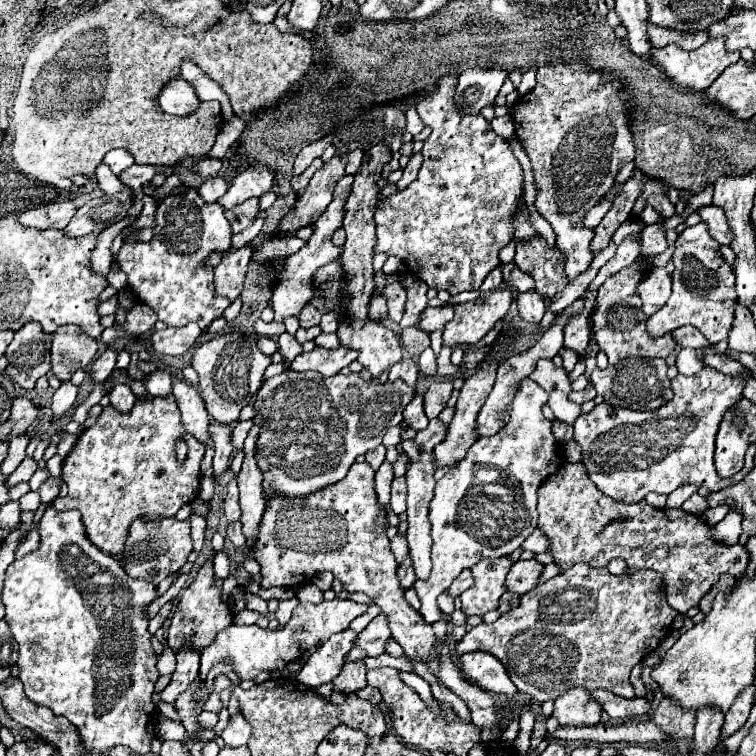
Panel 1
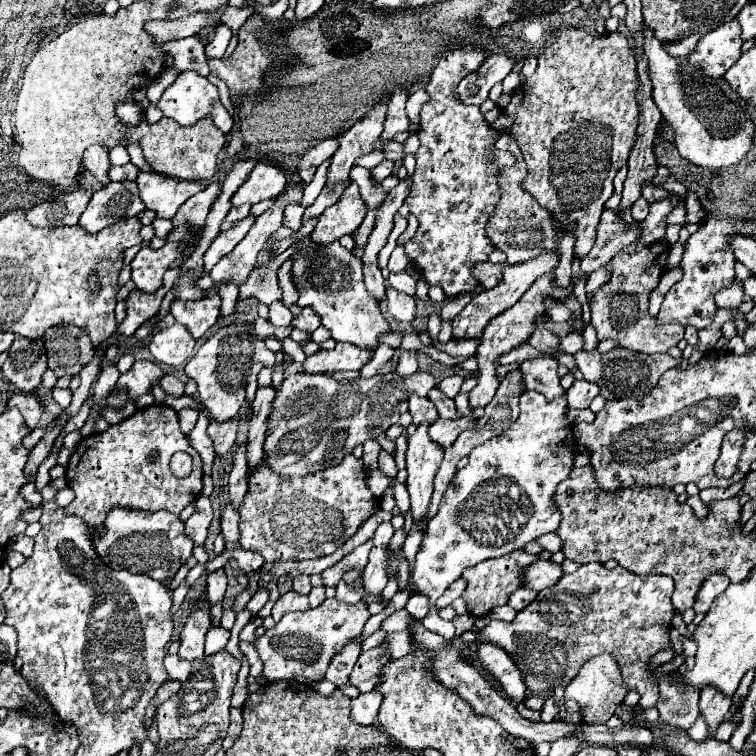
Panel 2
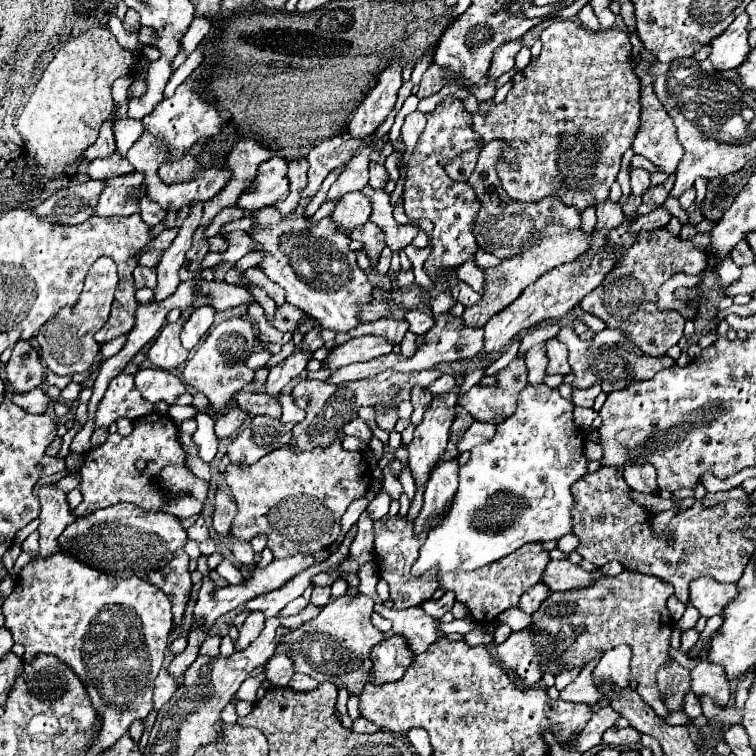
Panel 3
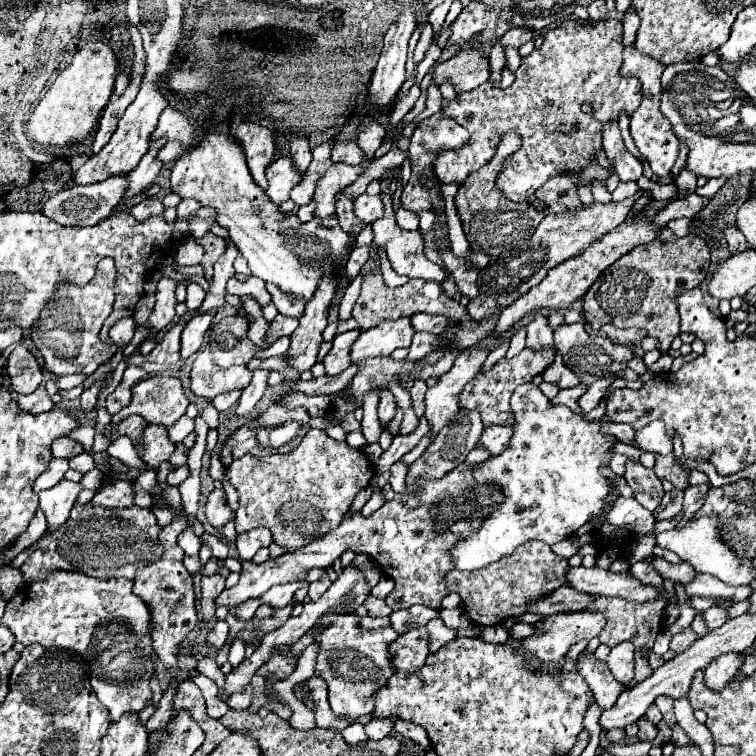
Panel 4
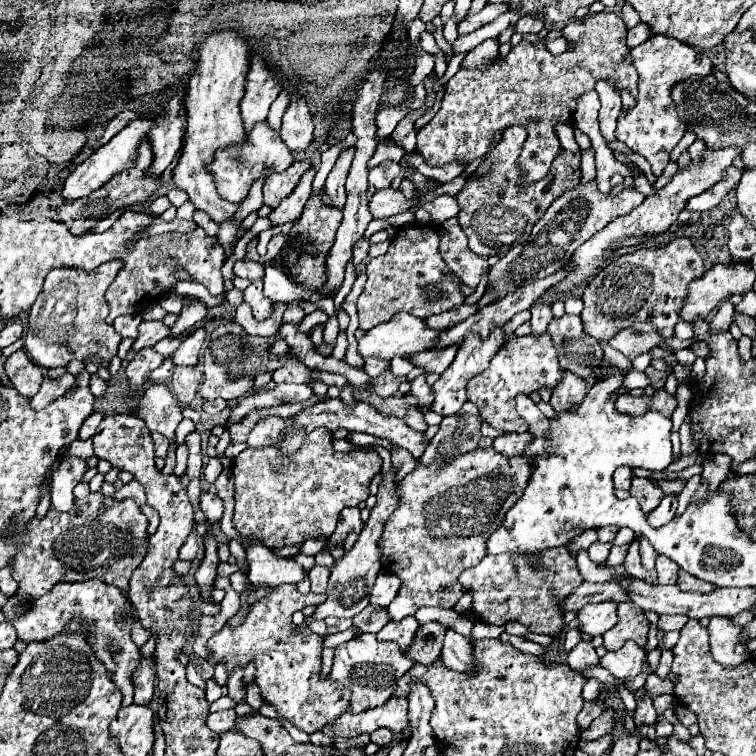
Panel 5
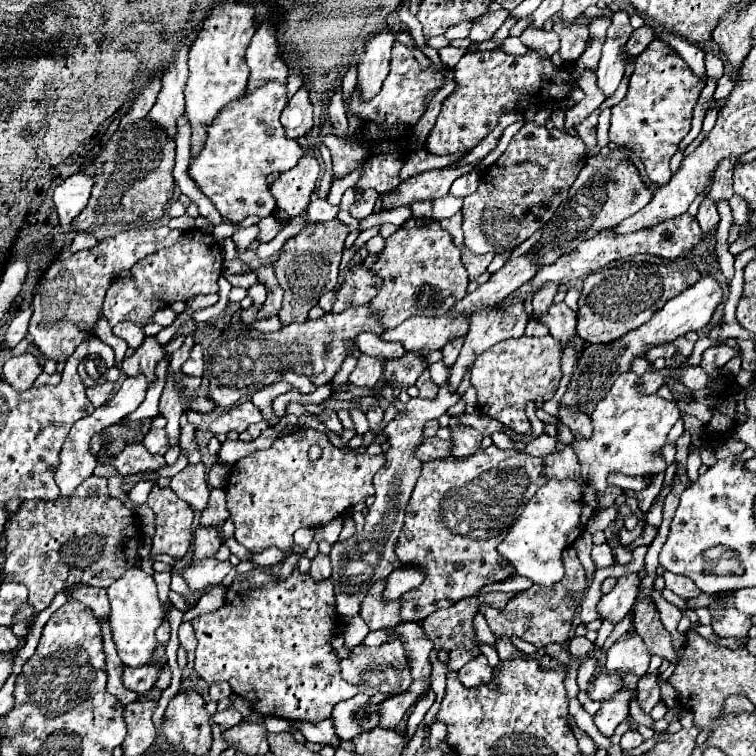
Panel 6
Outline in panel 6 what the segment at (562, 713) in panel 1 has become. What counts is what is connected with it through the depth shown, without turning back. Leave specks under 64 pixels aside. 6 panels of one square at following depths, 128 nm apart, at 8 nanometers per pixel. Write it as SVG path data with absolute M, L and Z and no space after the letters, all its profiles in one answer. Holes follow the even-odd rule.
M624 634L606 652L606 670L608 672L626 670L636 676L644 676L644 672L648 670L648 664L650 664L650 652L646 650L638 634Z

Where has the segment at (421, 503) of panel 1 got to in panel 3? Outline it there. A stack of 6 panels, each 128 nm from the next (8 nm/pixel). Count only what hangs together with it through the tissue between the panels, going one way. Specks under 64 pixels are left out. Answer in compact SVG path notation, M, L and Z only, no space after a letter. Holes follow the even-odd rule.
M456 374L456 388L452 394L442 396L442 400L434 400L424 414L424 420L414 430L414 440L406 446L410 452L410 472L416 486L424 486L432 468L438 464L444 448L448 444L448 432L454 420L454 404L456 392L462 384L462 374Z

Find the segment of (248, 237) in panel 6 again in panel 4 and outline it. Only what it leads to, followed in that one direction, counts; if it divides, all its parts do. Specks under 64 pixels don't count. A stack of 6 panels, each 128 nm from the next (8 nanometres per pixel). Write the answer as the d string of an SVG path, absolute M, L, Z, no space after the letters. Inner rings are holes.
M248 276L244 282L240 282L236 278L230 278L228 284L226 284L226 290L230 294L236 294L236 296L250 296L250 298L254 298L262 308L272 302L270 294L264 288L264 282L260 278L256 278L256 276Z

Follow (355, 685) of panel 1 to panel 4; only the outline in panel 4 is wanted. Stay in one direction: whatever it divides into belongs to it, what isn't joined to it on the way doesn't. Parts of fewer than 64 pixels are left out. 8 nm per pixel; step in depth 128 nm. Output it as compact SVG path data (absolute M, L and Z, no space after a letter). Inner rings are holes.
M416 628L412 632L400 634L388 648L392 652L392 668L396 672L412 674L424 666L428 652L428 632L426 628Z

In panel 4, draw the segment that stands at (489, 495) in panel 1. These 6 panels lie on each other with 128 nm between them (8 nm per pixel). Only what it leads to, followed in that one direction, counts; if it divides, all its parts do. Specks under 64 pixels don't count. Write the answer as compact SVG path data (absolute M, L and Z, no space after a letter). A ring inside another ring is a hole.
M534 382L520 384L512 394L510 406L516 418L510 446L502 454L490 456L488 460L474 466L476 484L496 484L496 488L504 492L504 502L500 502L500 508L492 510L492 516L486 516L482 520L480 528L472 536L458 540L450 548L454 568L458 570L484 568L512 554L520 544L528 540L556 544L564 538L574 536L574 532L584 526L592 516L602 514L608 484L606 478L598 472L598 466L610 462L610 456L606 452L614 446L616 440L600 432L600 422L586 422L582 414L574 414L568 406L552 404Z

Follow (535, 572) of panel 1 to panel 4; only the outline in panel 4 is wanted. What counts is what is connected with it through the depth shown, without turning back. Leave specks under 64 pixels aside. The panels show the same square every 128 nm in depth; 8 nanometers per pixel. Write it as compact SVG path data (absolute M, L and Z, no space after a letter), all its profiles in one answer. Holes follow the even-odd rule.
M568 568L568 586L586 592L586 594L602 594L602 596L622 596L634 602L648 602L656 598L656 590L650 586L642 586L630 572L610 572L600 568Z

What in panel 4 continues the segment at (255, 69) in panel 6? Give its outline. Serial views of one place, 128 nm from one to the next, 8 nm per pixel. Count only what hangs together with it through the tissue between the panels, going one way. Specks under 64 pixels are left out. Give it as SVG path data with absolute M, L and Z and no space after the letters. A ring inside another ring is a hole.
M242 122L234 134L236 142L242 146L248 168L254 180L262 184L262 188L268 186L264 170L274 160L274 140L270 128L260 128L254 122Z

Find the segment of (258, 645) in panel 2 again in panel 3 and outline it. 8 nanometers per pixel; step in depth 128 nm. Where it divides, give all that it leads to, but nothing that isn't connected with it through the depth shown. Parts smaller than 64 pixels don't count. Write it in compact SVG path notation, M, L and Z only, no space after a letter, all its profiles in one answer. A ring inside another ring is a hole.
M358 594L356 600L342 600L336 598L328 606L322 608L322 612L304 622L304 626L292 630L292 628L280 628L276 632L276 654L286 654L294 662L294 672L308 674L316 682L332 682L334 686L346 684L350 694L360 694L362 688L368 684L368 670L372 668L372 662L368 660L370 648L384 640L382 632L372 626L370 616L374 612L374 600L370 596ZM263 670L262 673L256 677L247 677L236 693L236 700L246 700L254 703L257 700L256 694L260 687L260 682L266 678L265 672L266 670Z

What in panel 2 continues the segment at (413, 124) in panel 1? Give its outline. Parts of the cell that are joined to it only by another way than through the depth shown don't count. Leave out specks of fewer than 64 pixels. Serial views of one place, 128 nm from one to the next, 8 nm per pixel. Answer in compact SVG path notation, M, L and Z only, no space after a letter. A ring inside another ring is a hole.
M420 88L420 90L416 90L414 94L410 94L410 98L408 98L408 102L406 102L406 114L408 114L408 118L416 124L416 128L418 128L418 122L420 122L420 106L422 106L426 100L428 100L428 94L426 94L424 88Z

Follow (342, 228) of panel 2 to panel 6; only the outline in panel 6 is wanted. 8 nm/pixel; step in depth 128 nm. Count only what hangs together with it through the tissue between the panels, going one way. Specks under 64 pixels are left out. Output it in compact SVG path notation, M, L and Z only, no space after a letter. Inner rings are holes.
M446 166L442 170L430 170L422 172L410 180L400 182L400 188L396 192L388 192L388 196L382 198L382 210L398 208L398 206L410 206L418 200L436 200L440 196L446 196L450 190L450 184L462 176L468 174L474 166Z

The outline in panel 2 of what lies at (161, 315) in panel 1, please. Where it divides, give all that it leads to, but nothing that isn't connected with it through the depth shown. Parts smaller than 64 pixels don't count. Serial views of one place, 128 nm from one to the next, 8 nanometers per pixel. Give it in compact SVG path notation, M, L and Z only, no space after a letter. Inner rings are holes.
M184 224L184 228L172 228L172 232L164 238L162 248L158 248L158 250L154 250L150 246L140 248L140 252L130 262L132 282L136 284L138 290L154 294L156 290L162 288L164 272L176 260L184 262L184 260L188 260L188 256L192 256L192 252L196 250L196 240L192 244L188 244L188 248L184 248L184 252L180 252L180 248L176 248L176 244L180 240L186 240L186 236L196 236L196 228L188 228L188 224ZM210 288L206 290L206 296L200 300L188 300L188 302L174 300L170 304L170 314L176 318L176 322L184 324L194 338L200 338L220 318L220 304L222 298L218 290Z

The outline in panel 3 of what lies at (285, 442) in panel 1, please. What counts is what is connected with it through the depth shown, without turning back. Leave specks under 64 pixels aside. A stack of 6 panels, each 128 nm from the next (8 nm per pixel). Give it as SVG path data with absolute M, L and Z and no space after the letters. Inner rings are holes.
M430 368L430 370L408 372L408 374L400 374L396 370L384 370L374 378L342 382L342 384L330 384L330 382L310 380L310 378L300 380L292 388L292 398L306 398L308 406L306 406L306 418L292 428L290 446L296 448L296 452L304 452L304 450L312 450L312 448L326 448L328 444L332 444L332 440L338 438L338 432L350 420L358 418L358 410L362 406L382 404L382 406L388 406L388 408L396 408L404 400L410 400L410 390L414 386L428 388L440 376L442 376L442 372L438 368Z

